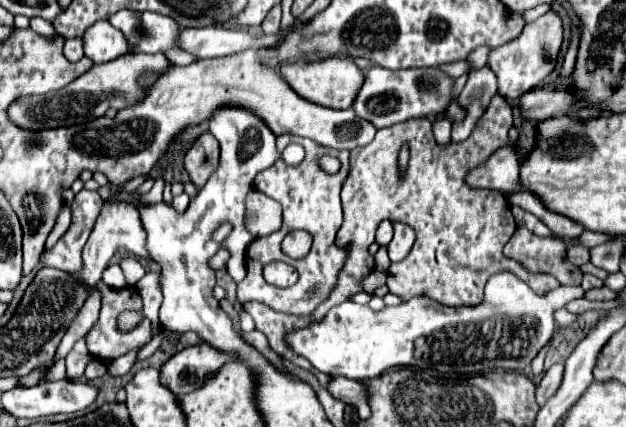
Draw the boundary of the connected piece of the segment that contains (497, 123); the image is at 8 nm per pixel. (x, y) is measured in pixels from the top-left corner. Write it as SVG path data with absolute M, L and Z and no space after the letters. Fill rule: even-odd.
M495 96L485 110L485 116L477 122L473 134L459 144L437 146L429 120L407 120L407 124L395 124L383 130L377 130L377 136L371 144L351 150L351 168L349 176L343 182L341 200L345 210L345 224L336 235L335 244L339 248L349 246L349 260L339 274L339 284L335 296L323 302L315 312L307 316L279 314L269 310L261 302L245 302L243 310L249 312L255 320L255 328L261 330L271 348L293 362L295 366L311 372L323 388L331 382L331 376L315 370L305 358L299 358L293 348L287 344L285 334L307 326L310 321L318 321L327 314L327 308L339 306L351 300L353 294L363 292L363 280L375 268L374 257L369 254L369 246L375 242L375 228L381 220L405 222L417 234L417 240L411 252L403 260L391 263L387 271L387 286L391 294L409 300L411 296L425 294L441 304L465 304L475 306L483 300L485 282L499 270L515 272L525 280L531 290L537 294L547 294L557 288L559 282L550 274L531 274L519 262L503 256L503 246L515 232L515 218L507 200L497 190L471 188L465 178L467 174L485 164L491 154L503 146L511 146L507 130L513 124L511 106L503 96ZM403 144L409 144L409 162L407 170L401 174L399 168L399 150Z

